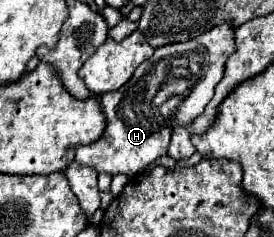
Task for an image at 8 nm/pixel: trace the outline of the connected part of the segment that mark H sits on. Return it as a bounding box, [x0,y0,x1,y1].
[76,21,234,177]

